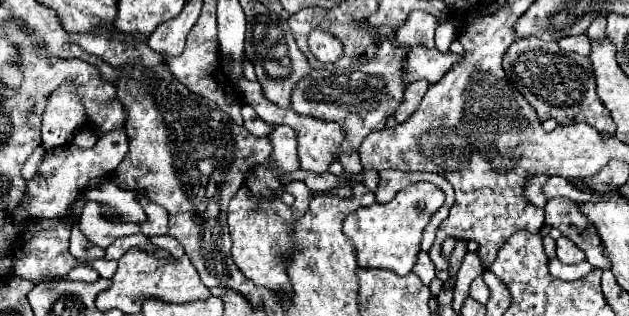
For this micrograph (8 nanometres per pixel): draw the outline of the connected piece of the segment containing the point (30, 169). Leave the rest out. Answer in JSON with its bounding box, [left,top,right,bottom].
[23,147,45,181]

